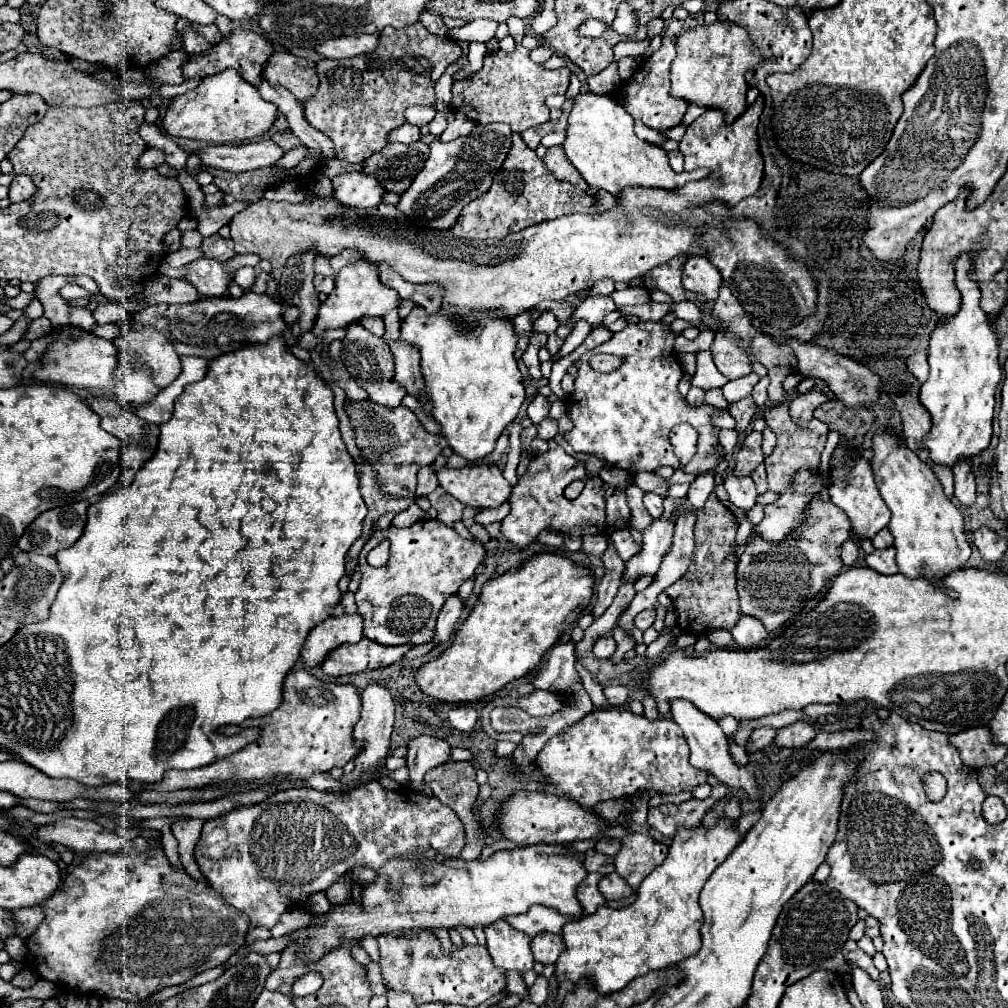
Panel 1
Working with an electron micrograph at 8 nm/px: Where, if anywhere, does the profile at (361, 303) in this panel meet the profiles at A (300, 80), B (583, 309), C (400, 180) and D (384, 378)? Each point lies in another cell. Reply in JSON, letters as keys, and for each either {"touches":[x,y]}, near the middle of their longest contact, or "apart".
{"A":"apart","B":"apart","C":"apart","D":{"touches":[351,324]}}

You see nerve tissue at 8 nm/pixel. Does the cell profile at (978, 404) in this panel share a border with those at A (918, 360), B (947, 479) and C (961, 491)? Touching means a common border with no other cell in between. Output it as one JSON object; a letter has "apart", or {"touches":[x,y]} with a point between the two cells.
{"A":{"touches":[928,367]},"B":{"touches":[942,463]},"C":{"touches":[959,459]}}

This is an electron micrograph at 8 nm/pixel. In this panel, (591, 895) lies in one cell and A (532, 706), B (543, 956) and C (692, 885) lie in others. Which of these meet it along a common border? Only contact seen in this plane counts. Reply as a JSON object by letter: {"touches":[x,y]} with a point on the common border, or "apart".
{"A":"apart","B":"apart","C":{"touches":[596,910]}}

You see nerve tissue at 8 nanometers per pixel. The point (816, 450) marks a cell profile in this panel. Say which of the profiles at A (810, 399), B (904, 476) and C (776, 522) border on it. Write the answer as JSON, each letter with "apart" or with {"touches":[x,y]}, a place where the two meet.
{"A":{"touches":[792,420]},"B":"apart","C":{"touches":[795,475]}}

